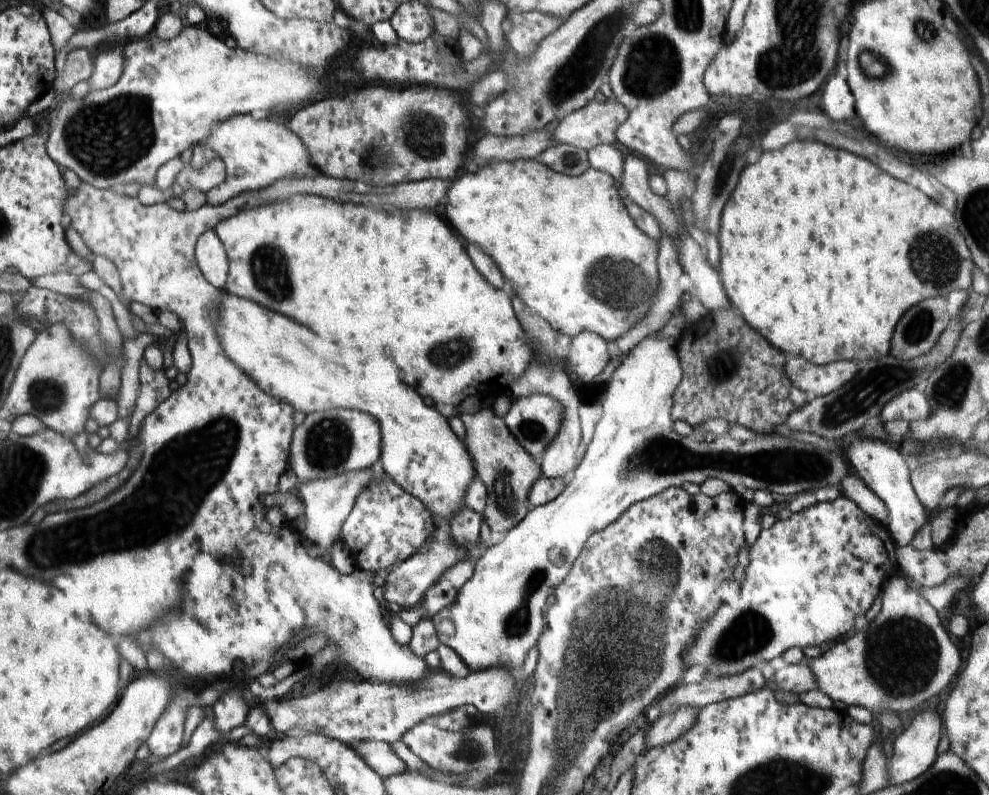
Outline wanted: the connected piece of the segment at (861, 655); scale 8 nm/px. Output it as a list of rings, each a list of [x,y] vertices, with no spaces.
[[[897,571],[890,574],[881,586],[880,598],[881,609],[879,615],[869,622],[866,631],[858,631],[854,636],[844,638],[843,641],[838,642],[834,648],[822,653],[819,657],[804,660],[810,668],[810,672],[814,673],[817,688],[824,692],[824,694],[827,694],[833,701],[839,701],[847,707],[852,705],[863,706],[866,710],[872,712],[875,718],[879,713],[884,711],[890,713],[893,712],[900,716],[901,714],[906,714],[906,712],[908,712],[908,714],[914,712],[917,705],[918,708],[922,708],[922,704],[926,704],[930,698],[936,698],[936,696],[938,696],[938,694],[940,694],[940,692],[952,682],[952,678],[959,674],[960,666],[962,666],[958,649],[952,643],[952,640],[950,640],[950,634],[946,632],[946,627],[940,623],[937,610],[916,589],[908,584],[904,576],[901,576]]]

